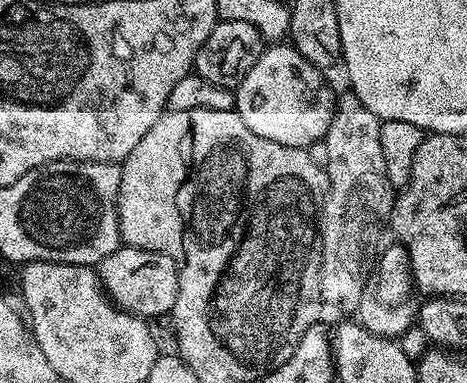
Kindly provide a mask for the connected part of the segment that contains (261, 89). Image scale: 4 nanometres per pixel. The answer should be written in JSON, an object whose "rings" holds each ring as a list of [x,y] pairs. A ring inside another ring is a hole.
{"rings":[[[293,44],[267,45],[236,87],[238,115],[264,140],[276,140],[276,144],[285,146],[313,147],[313,142],[325,139],[336,101],[329,88],[322,86],[322,78],[323,71],[304,60]]]}

